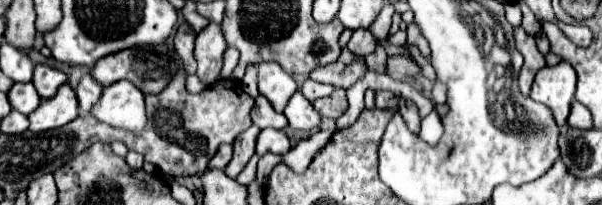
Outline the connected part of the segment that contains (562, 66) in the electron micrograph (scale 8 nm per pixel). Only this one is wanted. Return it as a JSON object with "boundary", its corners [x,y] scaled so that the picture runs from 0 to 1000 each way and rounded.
{"boundary":[[[929,307],[922,327],[902,327],[889,366],[882,424],[882,483],[902,502],[915,532],[929,620],[942,600],[942,561],[952,502],[958,356],[945,307]]]}

